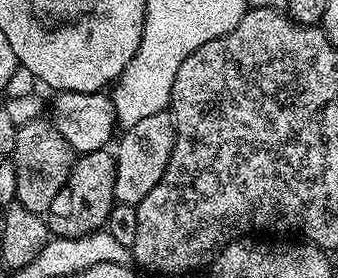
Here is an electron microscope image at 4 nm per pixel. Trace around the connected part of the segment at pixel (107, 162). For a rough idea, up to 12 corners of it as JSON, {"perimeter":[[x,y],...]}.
{"perimeter":[[112,150],[78,154],[47,212],[50,232],[102,230],[115,197]]}

